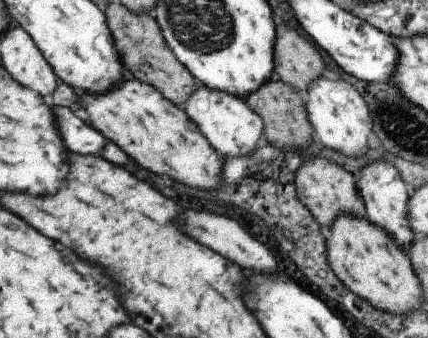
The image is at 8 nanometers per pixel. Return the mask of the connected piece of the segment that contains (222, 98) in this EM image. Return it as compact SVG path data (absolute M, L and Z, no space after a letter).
M199 83L199 88L183 103L186 115L200 128L210 145L223 157L249 156L264 140L263 119L242 99L229 93L211 90Z

